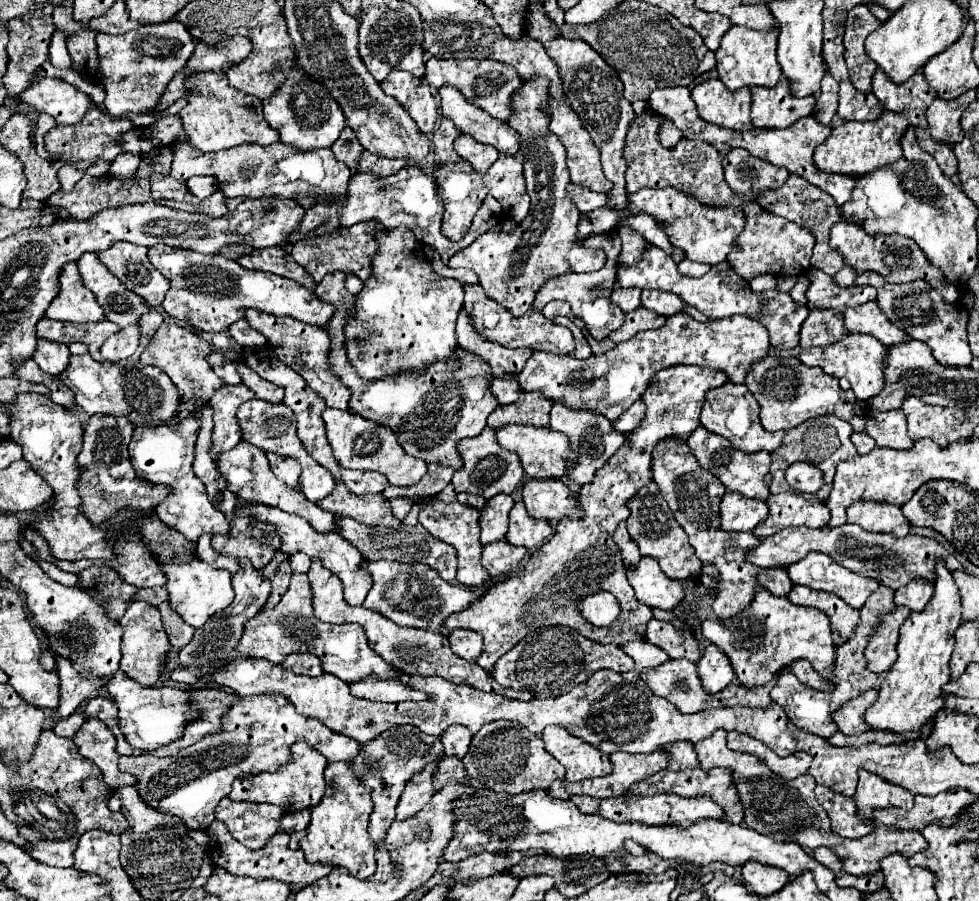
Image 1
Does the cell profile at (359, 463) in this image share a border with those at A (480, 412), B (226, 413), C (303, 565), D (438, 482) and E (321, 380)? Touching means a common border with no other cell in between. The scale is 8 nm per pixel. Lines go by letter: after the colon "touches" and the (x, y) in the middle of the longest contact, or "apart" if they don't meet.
A: touches (392, 431)
B: apart
C: apart
D: touches (415, 483)
E: touches (338, 408)

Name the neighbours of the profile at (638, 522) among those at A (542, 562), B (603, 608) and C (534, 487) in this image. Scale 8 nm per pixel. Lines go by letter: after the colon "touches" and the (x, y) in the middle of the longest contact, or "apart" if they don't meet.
A: touches (633, 497)
B: apart
C: apart

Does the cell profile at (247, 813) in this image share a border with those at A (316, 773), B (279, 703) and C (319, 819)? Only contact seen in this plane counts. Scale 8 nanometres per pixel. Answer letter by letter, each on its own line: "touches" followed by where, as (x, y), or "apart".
A: touches (257, 802)
B: touches (217, 805)
C: apart

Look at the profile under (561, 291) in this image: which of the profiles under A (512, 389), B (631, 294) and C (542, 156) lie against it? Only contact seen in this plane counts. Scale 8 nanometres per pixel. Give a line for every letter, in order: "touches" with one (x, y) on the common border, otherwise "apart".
A: apart
B: touches (615, 303)
C: touches (575, 271)

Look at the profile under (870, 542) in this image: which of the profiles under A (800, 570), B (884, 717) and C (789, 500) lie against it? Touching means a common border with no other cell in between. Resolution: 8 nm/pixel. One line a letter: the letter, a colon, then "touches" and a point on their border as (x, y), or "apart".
A: touches (836, 563)
B: touches (945, 566)
C: touches (793, 527)

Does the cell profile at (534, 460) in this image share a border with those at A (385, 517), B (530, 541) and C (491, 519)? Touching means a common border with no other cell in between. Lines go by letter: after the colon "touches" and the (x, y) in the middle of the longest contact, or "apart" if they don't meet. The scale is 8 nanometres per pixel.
A: apart
B: apart
C: apart

